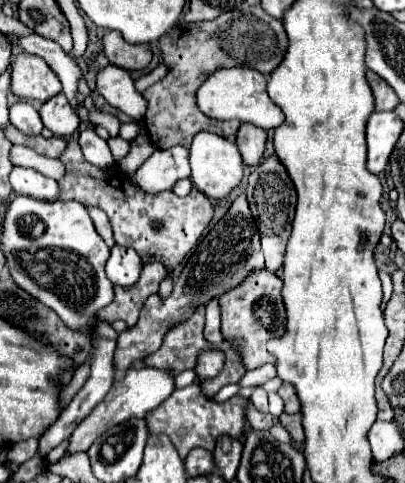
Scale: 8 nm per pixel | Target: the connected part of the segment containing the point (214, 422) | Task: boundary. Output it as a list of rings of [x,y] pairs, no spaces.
[[[196,382],[188,388],[178,388],[172,392],[170,398],[166,398],[156,410],[152,410],[148,418],[150,434],[166,434],[170,442],[176,446],[180,458],[184,460],[192,448],[204,448],[208,452],[214,452],[218,436],[230,436],[230,438],[242,438],[246,428],[246,414],[244,414],[246,400],[240,396],[232,396],[222,404],[216,404],[214,400],[208,400],[202,396],[200,386]]]

